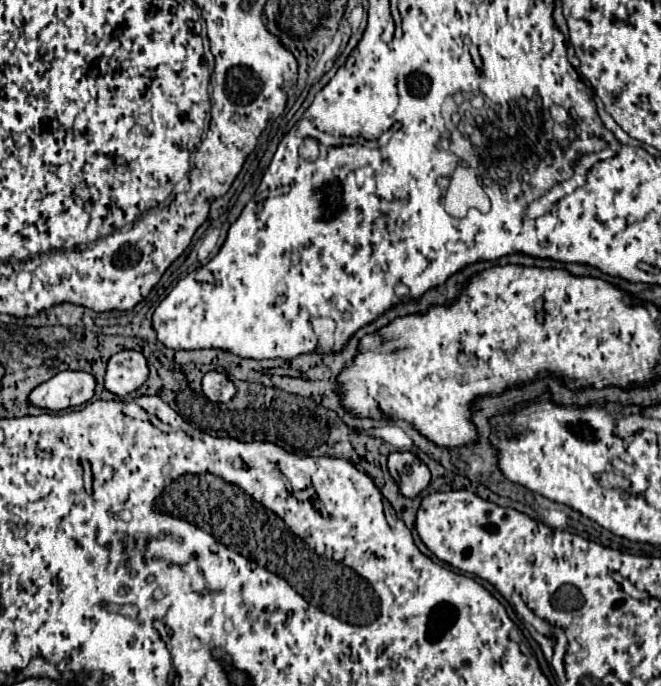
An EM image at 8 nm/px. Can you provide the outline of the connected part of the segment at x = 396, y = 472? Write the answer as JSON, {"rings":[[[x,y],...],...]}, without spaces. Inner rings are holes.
{"rings":[[[393,452],[389,456],[389,472],[405,498],[417,498],[431,482],[429,468],[413,452]]]}

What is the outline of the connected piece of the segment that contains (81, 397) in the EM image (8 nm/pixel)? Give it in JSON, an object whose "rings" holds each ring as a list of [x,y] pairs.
{"rings":[[[65,370],[39,384],[29,392],[29,402],[37,408],[61,412],[73,406],[81,406],[91,400],[95,390],[95,378],[87,372],[73,372]]]}

